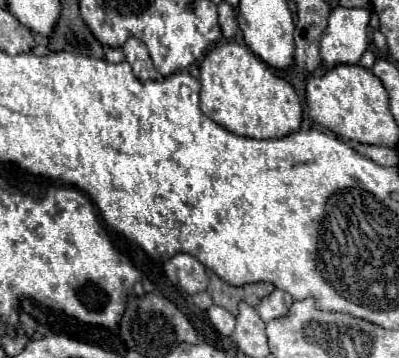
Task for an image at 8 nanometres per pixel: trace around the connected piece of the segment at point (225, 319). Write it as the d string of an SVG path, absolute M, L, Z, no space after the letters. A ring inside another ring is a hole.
M210 306L208 308L208 318L212 320L212 324L216 326L216 330L224 336L230 336L234 330L234 316L222 308L222 306Z

